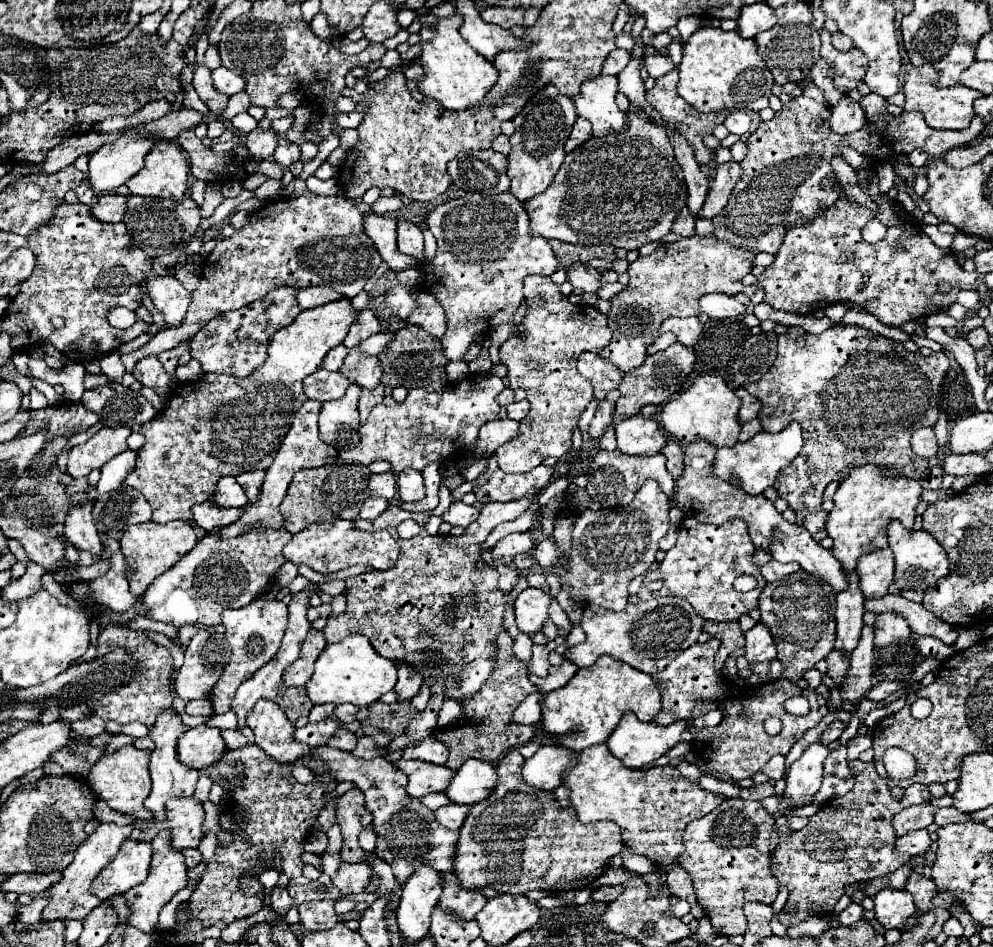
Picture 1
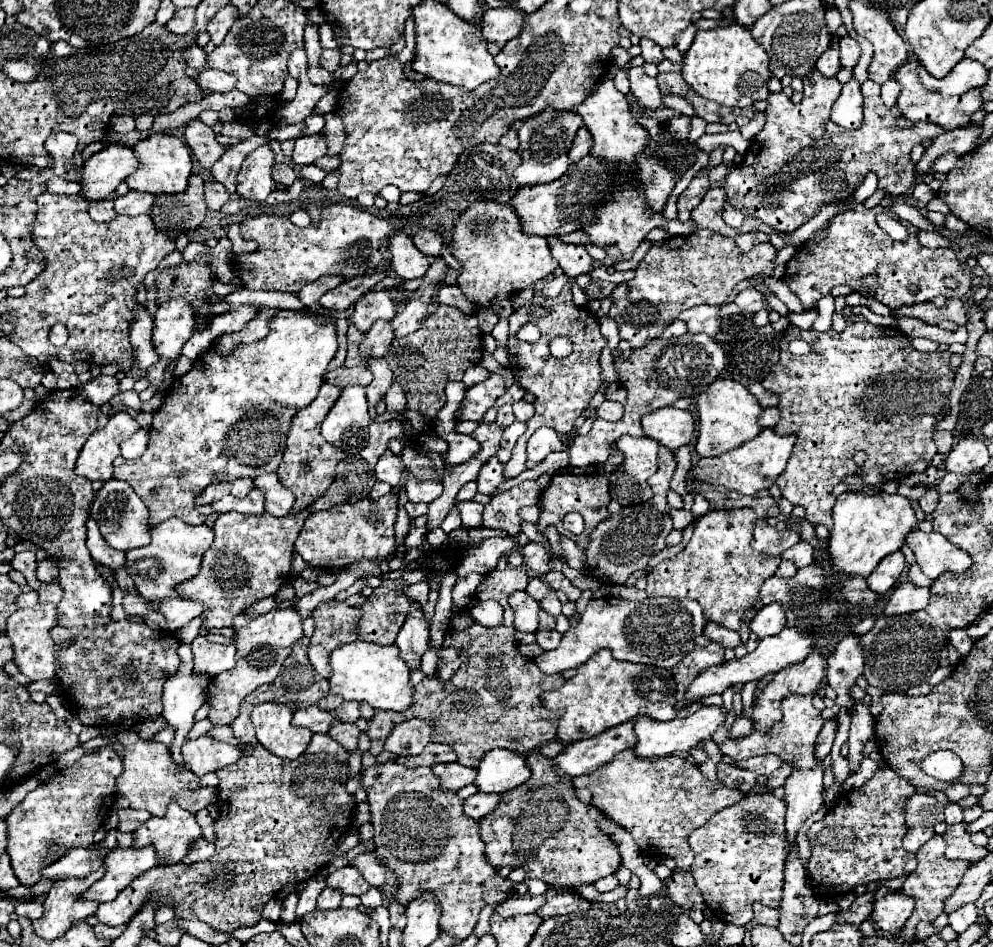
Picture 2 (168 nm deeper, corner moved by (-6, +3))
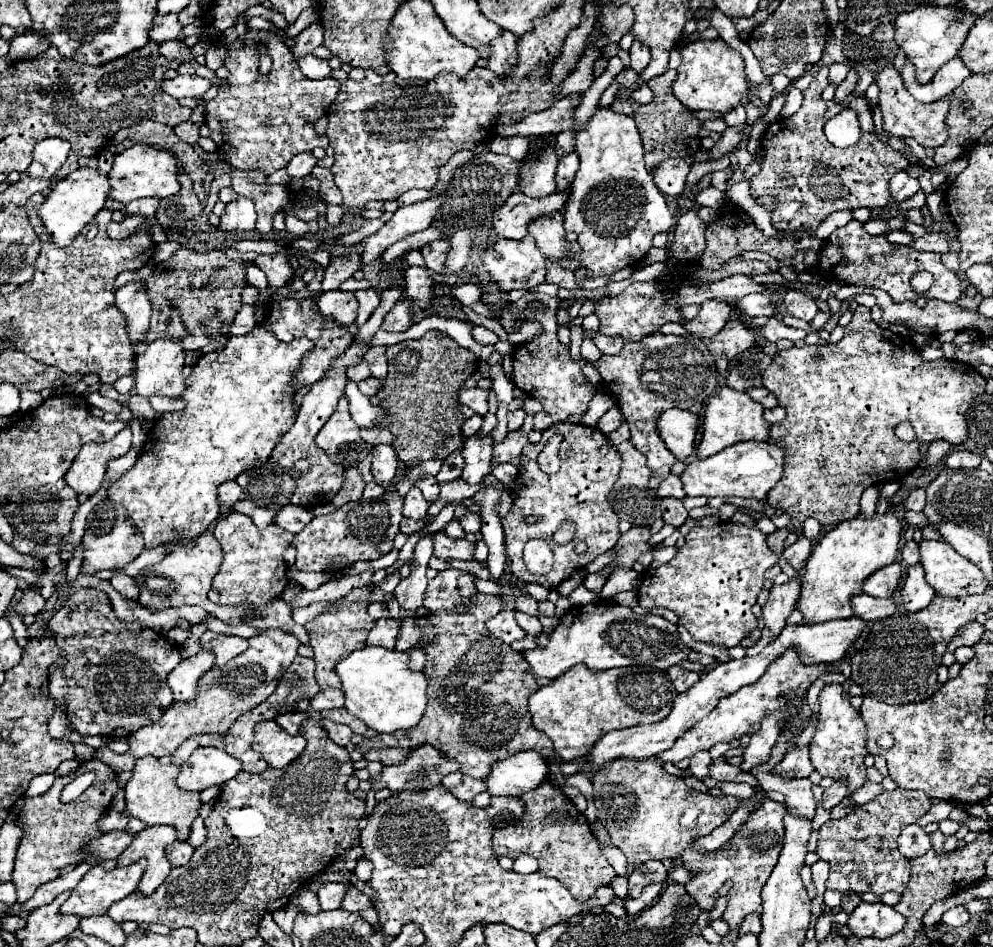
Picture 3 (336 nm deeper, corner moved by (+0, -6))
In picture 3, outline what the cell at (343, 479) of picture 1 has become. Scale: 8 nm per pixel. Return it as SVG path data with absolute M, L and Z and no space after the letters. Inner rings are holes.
M356 467L352 469L346 469L344 471L344 487L336 493L336 497L332 499L332 505L334 507L342 507L344 503L350 503L350 501L358 501L362 497L362 491L364 491L364 479L360 475L360 471Z

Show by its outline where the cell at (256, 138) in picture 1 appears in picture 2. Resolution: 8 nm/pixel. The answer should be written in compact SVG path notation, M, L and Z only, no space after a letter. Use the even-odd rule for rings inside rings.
M268 144L258 146L242 162L240 172L238 172L236 192L242 198L250 198L262 204L266 196L276 188L276 182L272 178L272 166L274 166L272 148Z

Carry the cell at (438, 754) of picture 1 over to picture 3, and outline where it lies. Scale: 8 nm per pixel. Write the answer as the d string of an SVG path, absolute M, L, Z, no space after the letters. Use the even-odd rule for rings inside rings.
M420 745L418 749L410 749L404 763L384 765L382 773L372 781L372 789L380 791L388 787L392 793L400 791L426 791L428 787L436 787L448 773L460 769L460 763L448 759L442 751L432 745Z

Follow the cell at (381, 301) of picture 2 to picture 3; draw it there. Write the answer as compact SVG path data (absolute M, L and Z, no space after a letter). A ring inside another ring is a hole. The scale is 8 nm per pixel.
M366 289L366 291L354 291L360 309L358 309L358 317L356 317L356 325L366 323L366 319L372 315L372 311L380 305L380 295L376 293L376 289Z

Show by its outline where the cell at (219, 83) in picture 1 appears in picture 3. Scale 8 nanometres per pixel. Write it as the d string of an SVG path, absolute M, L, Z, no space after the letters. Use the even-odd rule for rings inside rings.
M176 75L174 79L164 79L162 87L168 95L180 99L180 97L200 97L210 89L210 81L194 75Z

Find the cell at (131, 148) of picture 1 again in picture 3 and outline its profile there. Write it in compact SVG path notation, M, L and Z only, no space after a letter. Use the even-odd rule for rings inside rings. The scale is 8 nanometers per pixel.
M76 169L66 179L58 181L52 189L52 193L46 197L46 201L40 205L38 213L40 219L50 235L50 239L58 247L68 247L76 235L94 219L94 215L104 207L104 201L108 199L108 177L100 175L96 169Z

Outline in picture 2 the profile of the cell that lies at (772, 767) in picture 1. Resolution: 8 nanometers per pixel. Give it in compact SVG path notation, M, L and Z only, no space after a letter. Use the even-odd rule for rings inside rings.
M764 754L764 756L754 756L754 758L748 758L748 760L740 760L740 762L736 762L736 766L752 770L756 774L770 776L774 770L778 770L782 766L782 758L778 758L776 754Z

